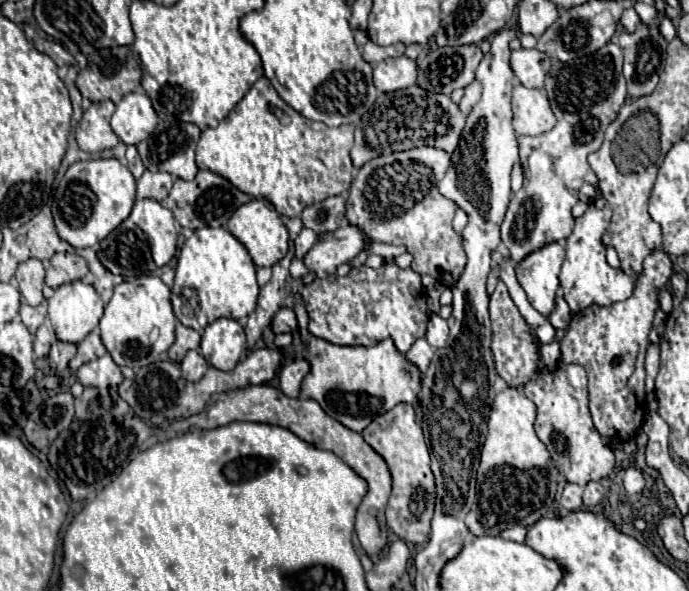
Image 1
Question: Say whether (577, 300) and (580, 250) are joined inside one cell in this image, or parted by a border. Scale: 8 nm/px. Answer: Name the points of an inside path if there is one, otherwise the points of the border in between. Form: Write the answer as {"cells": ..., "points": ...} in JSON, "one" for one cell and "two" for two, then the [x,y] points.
{"cells":"one","points":[[578,296]]}

